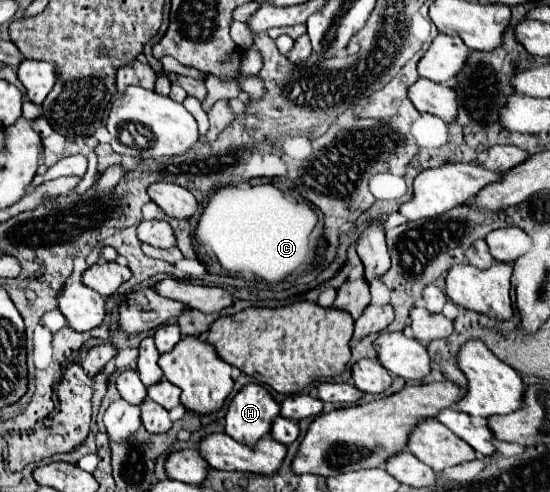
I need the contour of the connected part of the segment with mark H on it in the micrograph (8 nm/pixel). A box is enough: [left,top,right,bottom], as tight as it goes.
[226,383,280,447]

